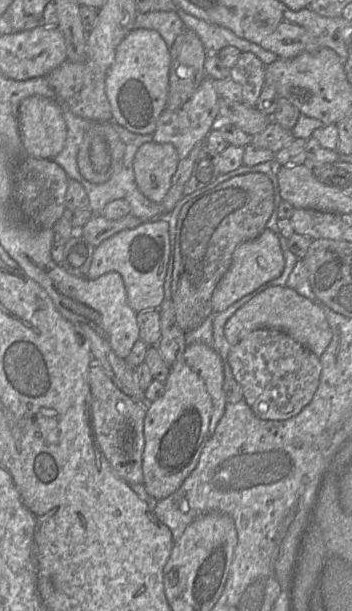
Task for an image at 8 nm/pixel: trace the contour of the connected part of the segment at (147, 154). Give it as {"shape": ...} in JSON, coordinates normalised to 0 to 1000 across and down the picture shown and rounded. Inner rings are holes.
{"shape":[[[483,234],[403,236],[378,262],[395,313],[432,331],[457,332],[486,304],[509,262],[500,242]]]}

